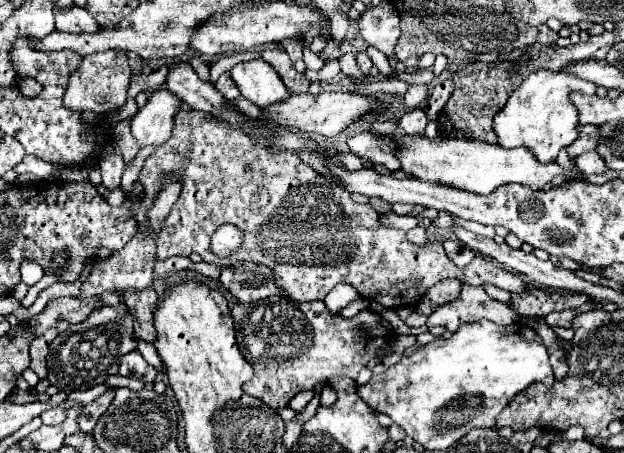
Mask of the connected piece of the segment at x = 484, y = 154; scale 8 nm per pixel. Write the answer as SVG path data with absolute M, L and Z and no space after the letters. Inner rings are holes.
M373 122L371 124L373 132L379 136L393 136L399 144L399 160L401 160L401 170L407 176L415 176L417 180L431 180L439 184L451 184L451 188L459 188L465 192L475 192L475 194L491 194L495 188L503 184L523 184L529 186L531 190L543 190L545 184L549 184L555 176L563 174L567 180L585 180L585 174L573 166L573 168L561 168L557 162L551 164L539 164L527 148L503 148L497 144L485 144L485 142L475 142L475 140L445 140L437 136L435 140L419 138L419 136L403 136L399 130L397 122Z

